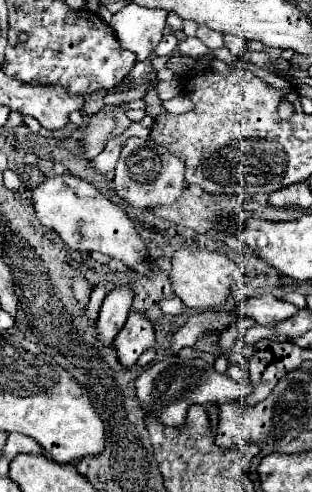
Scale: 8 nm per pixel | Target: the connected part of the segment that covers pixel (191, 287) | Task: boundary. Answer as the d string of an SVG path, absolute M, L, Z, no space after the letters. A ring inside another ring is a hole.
M180 248L172 256L172 270L168 274L172 282L174 294L190 308L190 310L216 310L220 308L232 292L232 286L238 284L238 276L244 274L242 268L218 252L198 250L198 248Z

